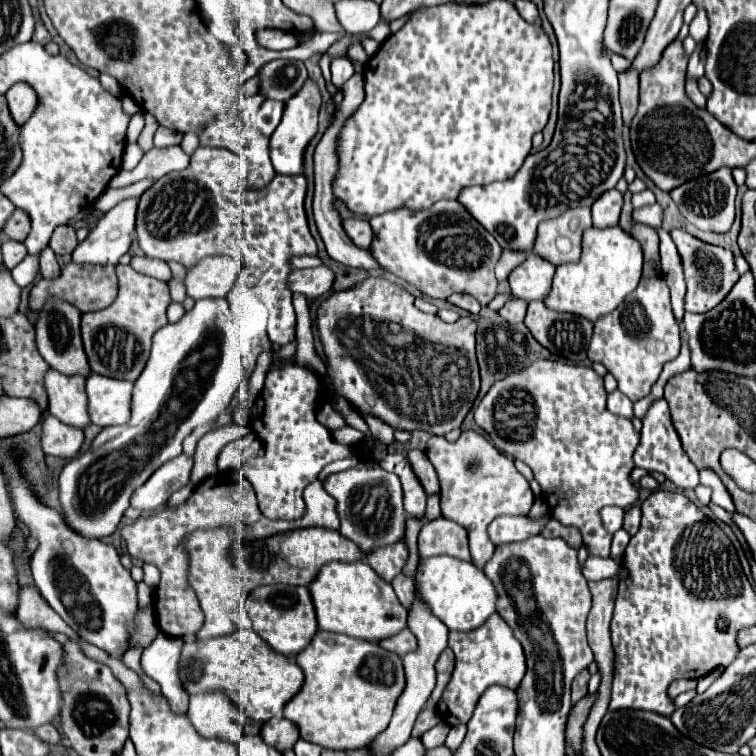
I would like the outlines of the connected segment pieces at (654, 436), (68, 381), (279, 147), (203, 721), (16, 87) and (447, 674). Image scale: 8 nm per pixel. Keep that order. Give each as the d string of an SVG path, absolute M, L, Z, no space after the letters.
M666 399L656 401L648 409L642 423L644 423L644 427L642 427L642 433L640 433L640 445L634 451L634 465L642 467L646 471L662 473L676 487L682 487L682 489L694 489L694 487L697 487L700 484L699 471L694 467L694 463L688 459L686 451L680 445L680 437L676 433L674 423L672 423L668 401Z
M50 369L44 379L50 413L58 417L62 423L78 427L78 429L84 429L90 425L84 383L86 379L80 375L68 377L54 369Z
M308 79L308 83L286 103L284 115L280 125L270 137L270 155L272 155L272 165L276 173L286 173L286 175L300 175L304 171L304 151L312 137L318 133L318 109L320 109L320 91L314 81Z
M206 691L190 697L188 715L202 737L218 737L230 743L240 743L244 713L232 703L224 691Z
M14 83L8 93L6 93L6 99L8 99L8 107L12 111L12 117L16 119L18 125L24 125L32 111L36 109L36 103L38 103L38 95L36 91L28 85L28 83Z
M444 649L436 661L436 687L434 687L432 695L428 697L428 703L426 703L428 707L434 709L438 705L442 691L446 689L452 673L454 673L454 653L452 653L452 649Z

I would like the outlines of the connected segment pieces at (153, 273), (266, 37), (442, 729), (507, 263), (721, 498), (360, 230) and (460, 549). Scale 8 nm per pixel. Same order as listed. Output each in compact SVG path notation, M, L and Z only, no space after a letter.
M132 257L130 261L132 269L142 273L142 275L150 275L154 279L160 279L160 281L170 281L172 273L170 273L170 267L166 261L160 261L160 259L152 259L152 257Z
M258 31L256 41L266 49L292 49L298 45L298 39L294 35L288 35L288 31Z
M438 723L434 729L426 731L426 733L422 735L424 749L434 749L434 747L438 747L438 745L444 745L448 731L450 731L450 727L448 727L446 723Z
M504 251L498 265L496 265L496 279L498 281L508 281L508 275L526 259L526 253L518 251Z
M720 483L720 485L714 485L712 489L714 489L714 491L712 491L712 503L724 507L728 513L732 513L732 511L734 511L734 503L732 503L732 497L730 497L730 493L726 491L726 487Z
M352 217L344 221L344 231L348 233L348 237L360 245L360 247L370 247L372 239L374 239L374 231L368 219L360 219L360 217Z
M444 517L424 523L418 535L418 555L420 561L434 557L434 555L452 555L458 553L458 559L470 561L468 553L468 539L464 527Z

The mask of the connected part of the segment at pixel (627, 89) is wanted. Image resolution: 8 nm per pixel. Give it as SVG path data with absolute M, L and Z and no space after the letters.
M634 67L618 73L620 77L620 103L624 123L630 125L639 104L639 74Z

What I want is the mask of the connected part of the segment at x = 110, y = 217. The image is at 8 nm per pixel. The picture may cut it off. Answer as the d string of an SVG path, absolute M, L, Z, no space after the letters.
M124 199L110 209L72 253L74 263L118 265L134 235L136 199Z

